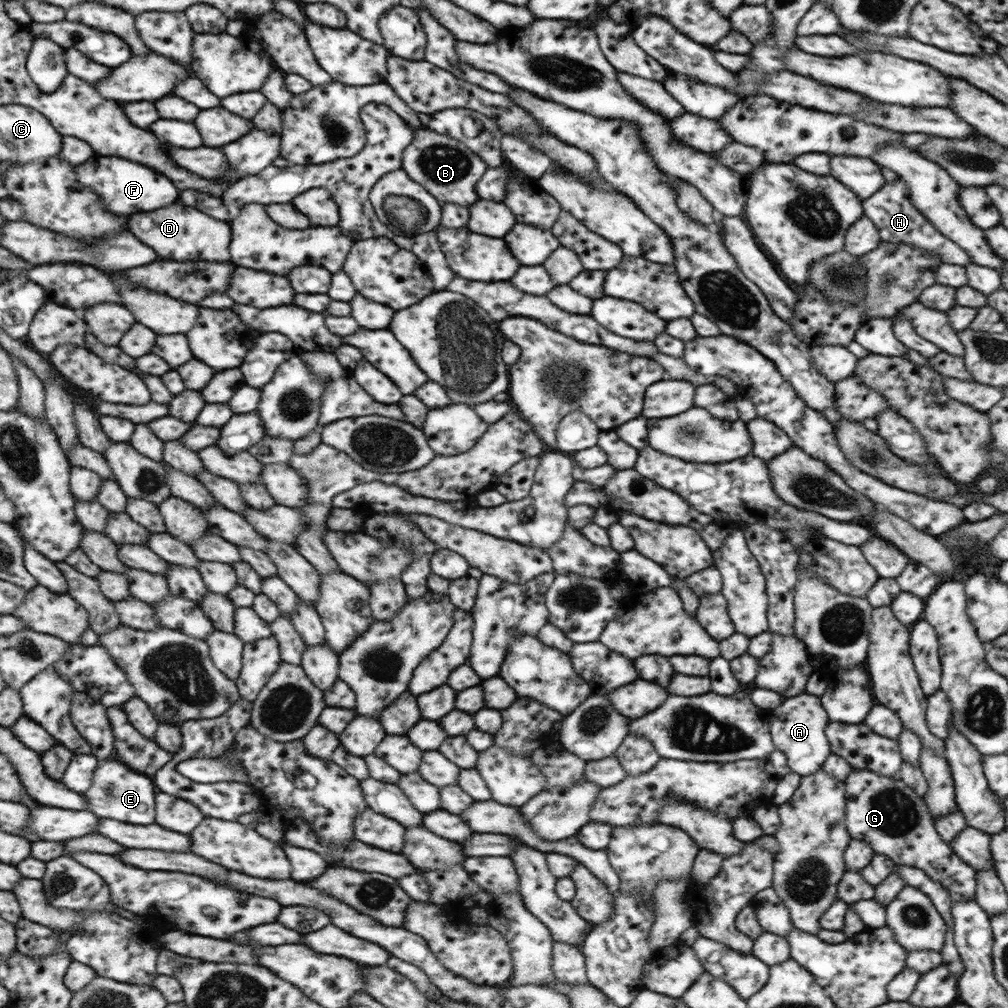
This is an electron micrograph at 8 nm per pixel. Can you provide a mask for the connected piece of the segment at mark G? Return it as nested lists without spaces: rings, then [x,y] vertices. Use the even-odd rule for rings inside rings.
[[[854,768],[846,778],[846,828],[850,838],[867,842],[875,854],[889,856],[896,865],[923,870],[949,893],[951,902],[975,898],[976,871],[960,860],[953,848],[938,834],[935,819],[923,797],[898,777],[884,777],[870,769]]]

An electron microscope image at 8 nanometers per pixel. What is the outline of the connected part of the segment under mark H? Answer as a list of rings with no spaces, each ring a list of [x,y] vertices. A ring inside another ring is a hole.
[[[898,178],[892,183],[884,184],[874,196],[862,201],[863,215],[867,216],[876,226],[881,242],[900,244],[904,243],[941,258],[942,263],[966,266],[971,262],[969,254],[962,250],[955,242],[946,238],[929,222],[929,220],[912,205],[908,187]]]

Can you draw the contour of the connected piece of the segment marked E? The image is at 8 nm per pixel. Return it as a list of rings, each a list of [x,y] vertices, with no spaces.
[[[112,758],[99,761],[94,772],[94,784],[83,796],[87,809],[99,816],[112,820],[120,820],[128,824],[149,825],[154,822],[154,784],[146,778],[146,774],[126,768],[120,759]]]

